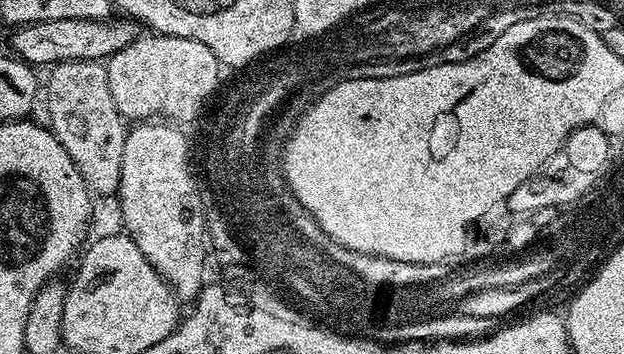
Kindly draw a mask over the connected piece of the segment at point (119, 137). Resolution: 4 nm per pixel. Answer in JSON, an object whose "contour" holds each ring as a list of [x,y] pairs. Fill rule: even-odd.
{"contour":[[[61,61],[50,70],[51,78],[47,81],[47,117],[49,128],[69,151],[69,159],[81,171],[87,188],[96,198],[114,198],[119,192],[121,183],[121,159],[125,155],[125,139],[128,126],[125,119],[117,111],[113,103],[113,95],[109,92],[109,75],[103,61]]]}

